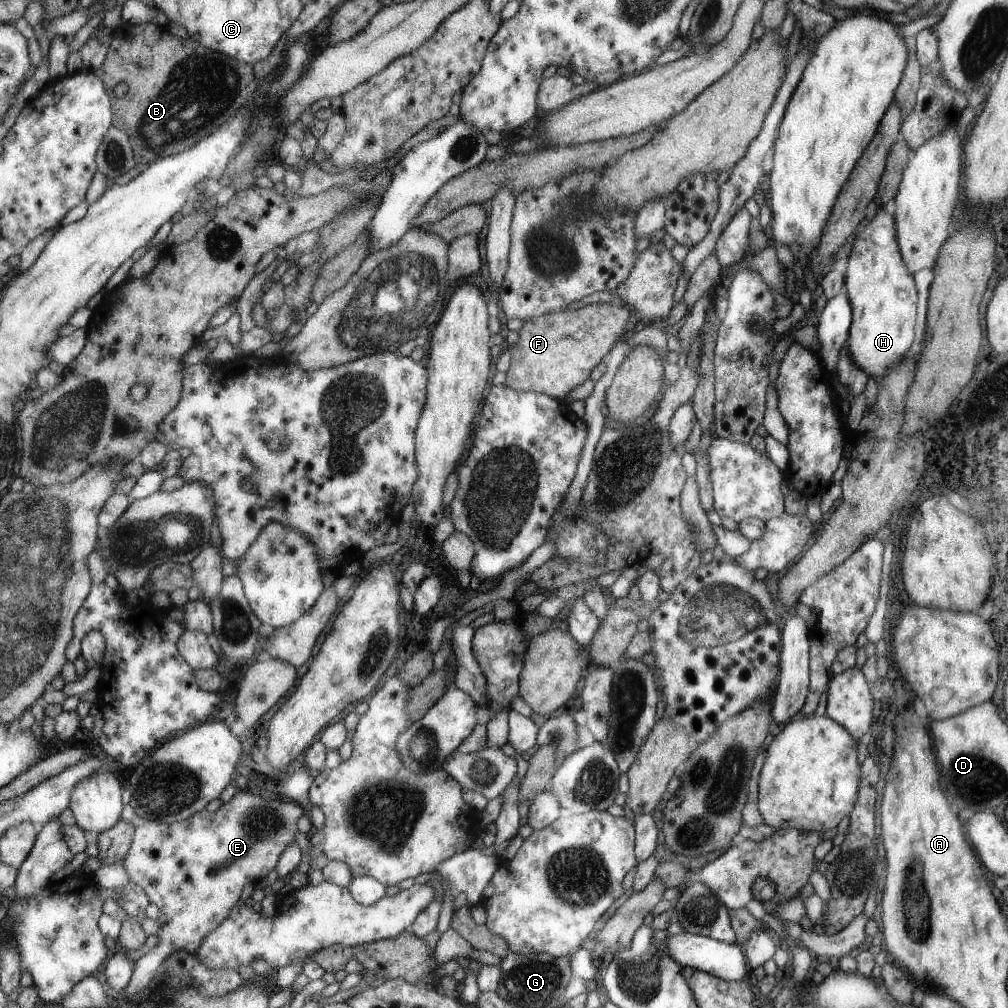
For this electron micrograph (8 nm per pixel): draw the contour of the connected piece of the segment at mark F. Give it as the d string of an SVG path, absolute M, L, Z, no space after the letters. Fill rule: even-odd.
M596 298L567 307L565 310L549 311L544 315L528 318L518 330L517 342L508 346L511 357L503 384L516 391L533 391L563 400L574 386L589 379L589 372L601 362L609 348L615 344L615 340L621 336L627 316L629 310L618 306L615 301Z

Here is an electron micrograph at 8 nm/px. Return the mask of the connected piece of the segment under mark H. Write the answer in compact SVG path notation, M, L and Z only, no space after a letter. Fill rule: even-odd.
M877 208L877 214L855 236L846 259L844 289L852 308L848 359L877 382L909 352L915 330L915 286L899 250L894 217Z

